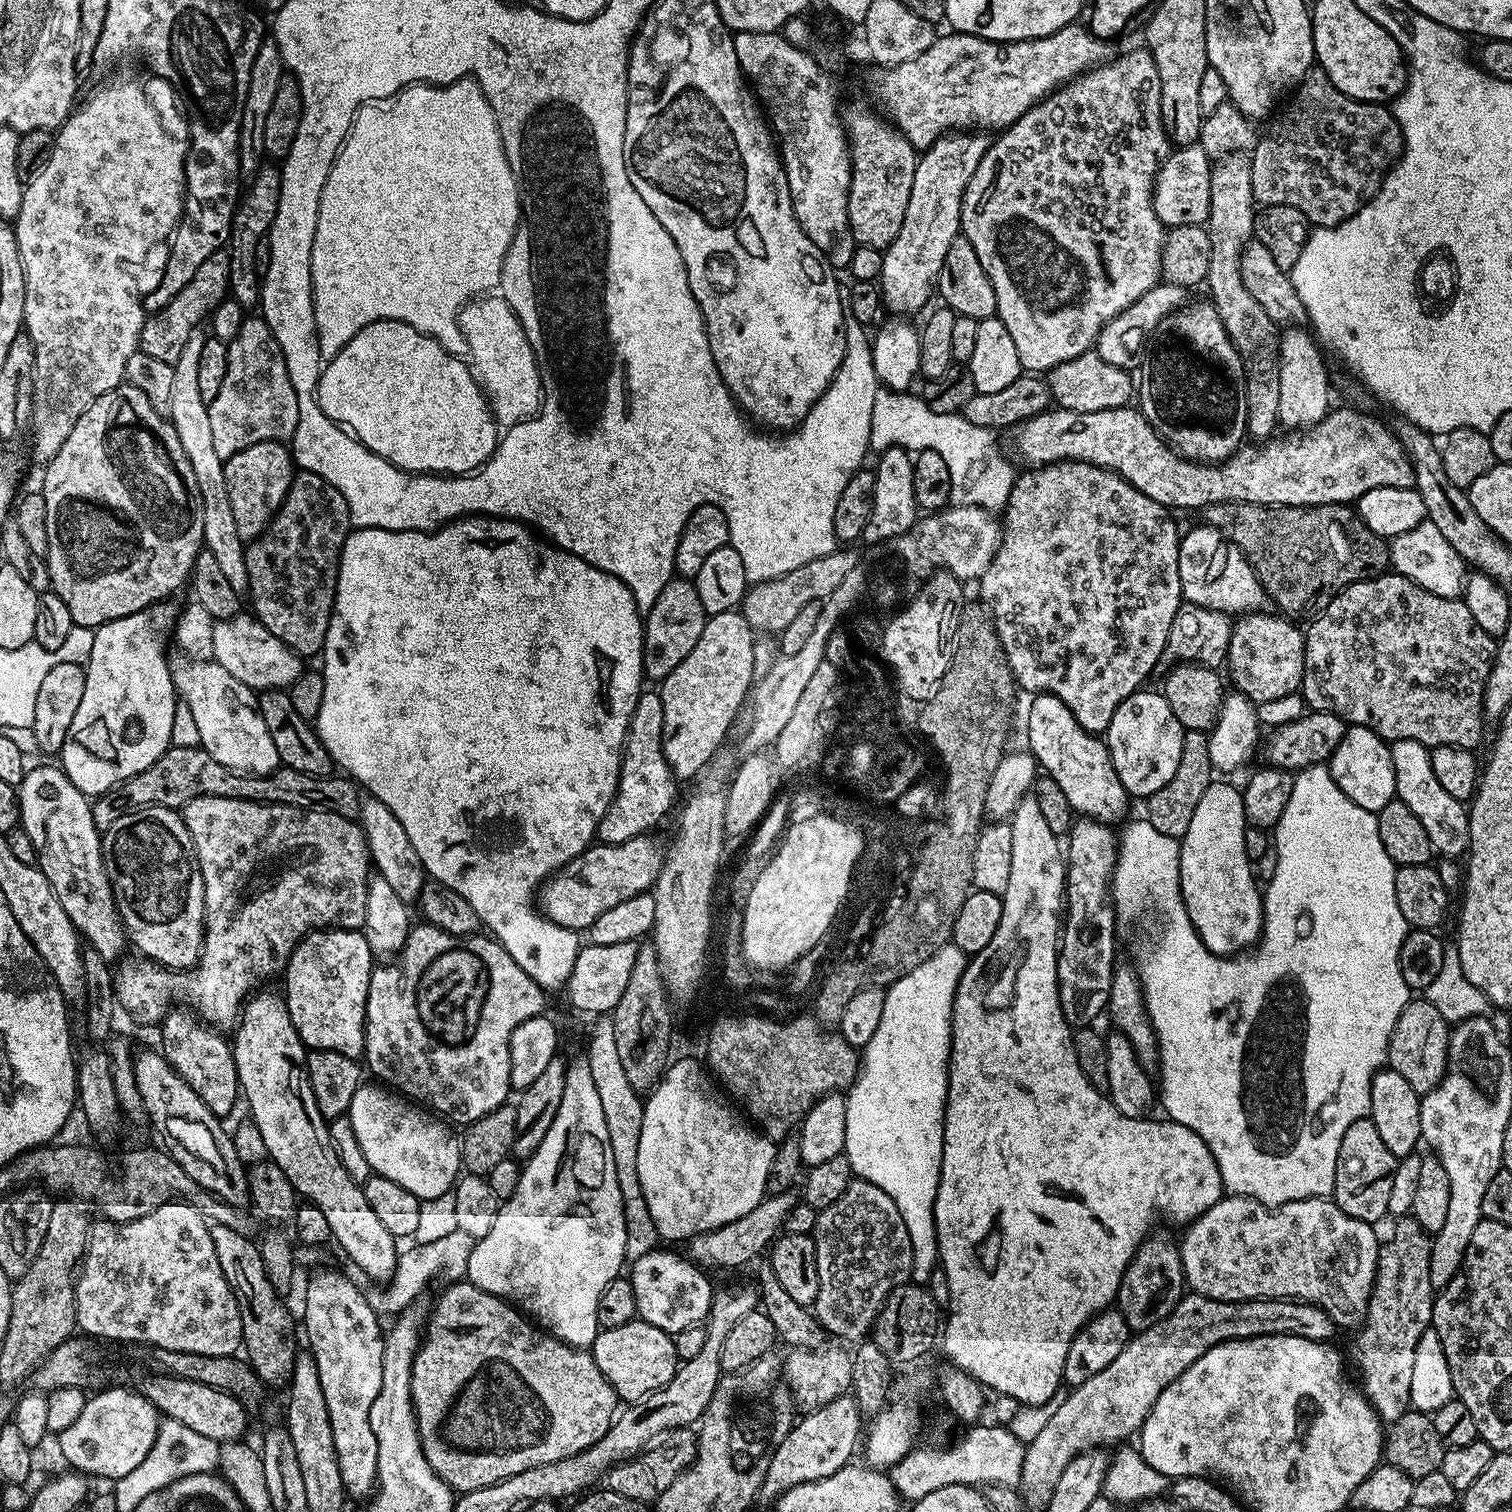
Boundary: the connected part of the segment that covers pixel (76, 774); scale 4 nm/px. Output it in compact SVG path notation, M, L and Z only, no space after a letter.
M171 599L161 600L126 618L111 620L94 631L94 647L84 668L86 690L82 690L82 702L74 713L74 722L66 734L66 742L58 753L59 767L78 786L84 796L105 796L124 781L142 774L171 745L171 731L175 708L178 705L176 687L172 681L169 653L164 653L164 635L176 627L178 608Z

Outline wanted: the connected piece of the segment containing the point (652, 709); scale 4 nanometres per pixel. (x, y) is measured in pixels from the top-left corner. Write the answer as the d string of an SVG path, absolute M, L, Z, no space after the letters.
M641 691L638 702L634 706L634 714L630 718L628 736L624 739L624 758L620 762L620 784L616 787L616 796L610 802L602 822L596 827L596 840L602 844L621 844L630 842L634 838L651 833L652 827L671 810L675 809L676 787L678 781L666 762L666 754L662 750L662 698L659 691Z

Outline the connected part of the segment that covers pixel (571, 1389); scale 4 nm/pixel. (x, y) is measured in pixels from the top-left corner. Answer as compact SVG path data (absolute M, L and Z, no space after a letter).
M452 1282L445 1288L448 1289L437 1298L432 1312L430 1308L420 1346L413 1358L412 1409L416 1411L416 1429L420 1432L420 1448L424 1452L426 1462L430 1462L432 1469L448 1483L449 1488L463 1494L470 1490L478 1490L482 1486L490 1486L494 1482L502 1482L514 1474L522 1474L522 1470L530 1470L546 1462L558 1462L584 1452L607 1434L618 1415L618 1397L602 1370L598 1370L591 1351L571 1348L562 1343L555 1336L541 1330L535 1323L525 1319L507 1300L501 1300L500 1297L478 1286L467 1282Z

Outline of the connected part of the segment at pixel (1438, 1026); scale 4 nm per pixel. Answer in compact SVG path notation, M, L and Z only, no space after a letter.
M1425 998L1409 999L1402 1010L1388 1043L1387 1067L1393 1068L1414 1090L1426 1093L1443 1082L1448 1071L1450 1023Z

